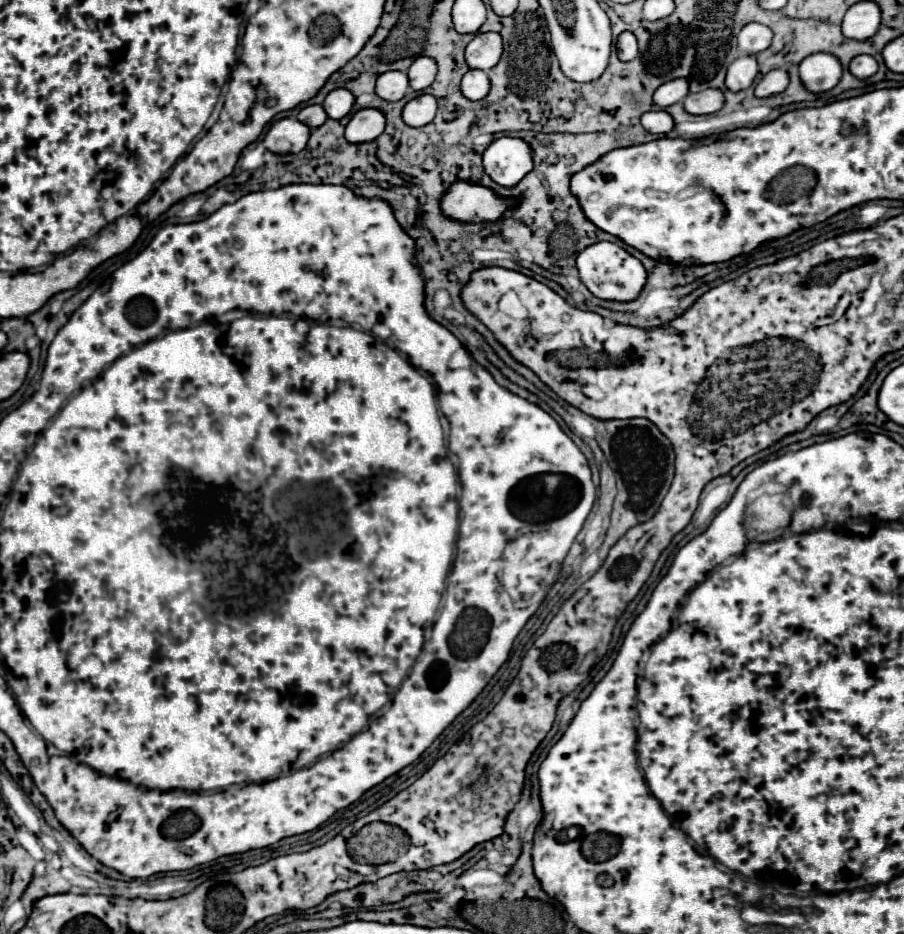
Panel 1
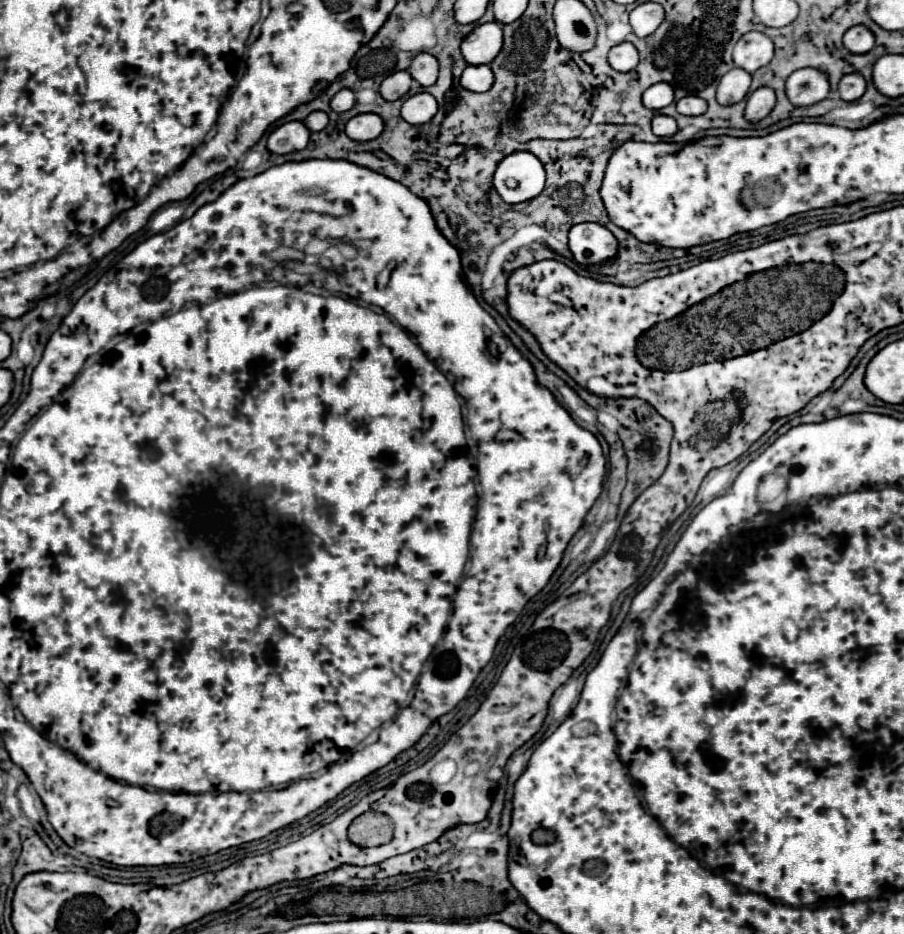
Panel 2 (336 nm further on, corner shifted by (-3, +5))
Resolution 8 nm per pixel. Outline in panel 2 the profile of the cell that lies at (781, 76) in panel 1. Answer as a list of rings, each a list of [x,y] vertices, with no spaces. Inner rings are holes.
[[[761,87],[749,95],[745,107],[745,119],[751,123],[759,123],[771,113],[773,107],[775,107],[775,91]]]

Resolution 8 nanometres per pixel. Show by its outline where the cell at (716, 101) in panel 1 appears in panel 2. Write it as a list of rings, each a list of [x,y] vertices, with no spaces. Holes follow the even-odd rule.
[[[687,95],[677,101],[677,111],[681,115],[703,115],[707,111],[707,103],[701,97]]]

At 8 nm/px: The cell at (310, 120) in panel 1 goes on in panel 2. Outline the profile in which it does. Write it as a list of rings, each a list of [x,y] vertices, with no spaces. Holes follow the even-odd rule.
[[[313,111],[303,123],[305,123],[305,127],[307,127],[309,131],[321,131],[321,129],[325,129],[325,125],[327,125],[327,113],[323,113],[323,111]]]

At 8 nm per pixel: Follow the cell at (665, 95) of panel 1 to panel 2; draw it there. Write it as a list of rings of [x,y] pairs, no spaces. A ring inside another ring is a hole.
[[[655,83],[643,93],[643,105],[647,109],[655,109],[655,111],[671,105],[673,99],[675,97],[671,93],[671,85],[667,85],[667,83]]]

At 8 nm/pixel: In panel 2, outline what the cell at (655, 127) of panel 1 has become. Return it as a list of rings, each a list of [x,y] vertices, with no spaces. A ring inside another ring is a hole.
[[[655,115],[653,117],[653,133],[657,137],[673,137],[677,133],[677,123],[673,117]]]

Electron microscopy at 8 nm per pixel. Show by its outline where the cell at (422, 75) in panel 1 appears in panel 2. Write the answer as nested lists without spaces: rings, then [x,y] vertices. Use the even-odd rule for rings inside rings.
[[[417,53],[411,67],[407,69],[409,75],[423,87],[431,87],[437,81],[437,71],[439,71],[439,63],[433,55],[429,53]]]

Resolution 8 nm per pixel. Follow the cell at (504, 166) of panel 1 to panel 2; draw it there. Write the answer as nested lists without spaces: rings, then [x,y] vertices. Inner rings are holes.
[[[527,151],[507,155],[495,175],[493,187],[505,203],[523,203],[537,197],[545,187],[543,163]]]

